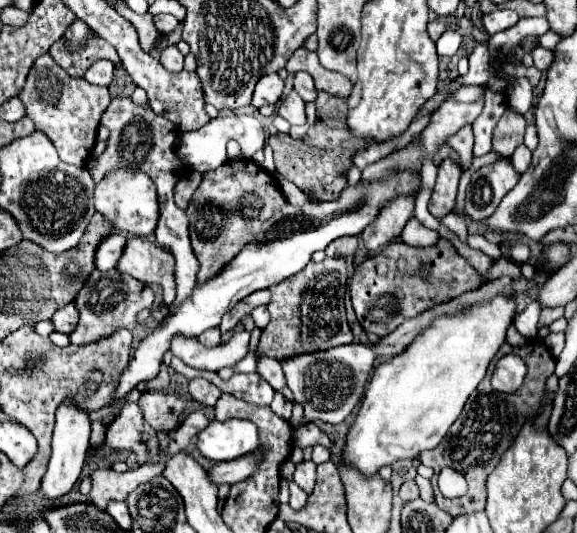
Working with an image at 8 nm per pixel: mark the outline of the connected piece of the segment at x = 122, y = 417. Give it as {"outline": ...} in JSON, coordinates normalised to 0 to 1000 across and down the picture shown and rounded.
{"outline":[[[236,756],[215,760],[215,767],[187,797],[184,835],[205,846],[232,846],[243,869],[256,861],[253,835],[246,831],[246,775]]]}

